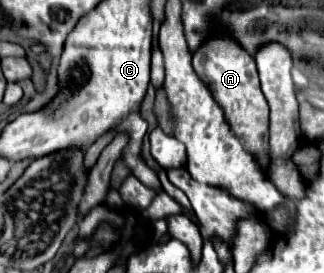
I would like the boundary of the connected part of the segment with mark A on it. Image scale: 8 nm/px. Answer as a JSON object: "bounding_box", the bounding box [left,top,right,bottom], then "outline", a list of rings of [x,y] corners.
{"bounding_box":[192,38,270,166],"outline":[[[210,38],[202,50],[196,50],[192,54],[192,66],[198,78],[210,86],[210,92],[214,94],[218,106],[226,110],[226,120],[230,122],[230,130],[246,142],[246,148],[250,154],[258,154],[258,162],[262,166],[270,164],[270,152],[268,152],[268,102],[260,90],[258,71],[254,58],[242,50],[242,46],[234,46],[230,38]]]}

